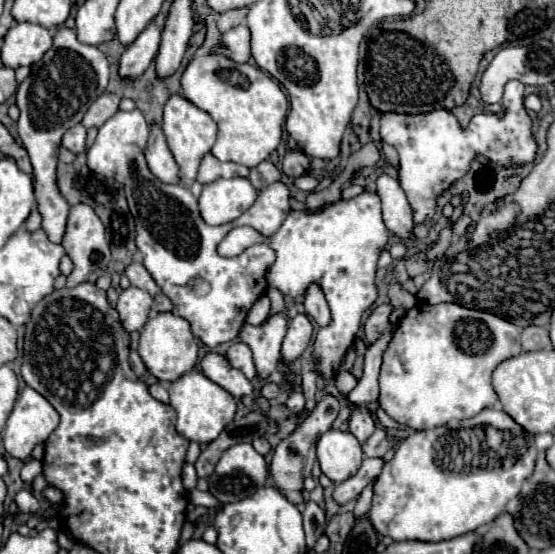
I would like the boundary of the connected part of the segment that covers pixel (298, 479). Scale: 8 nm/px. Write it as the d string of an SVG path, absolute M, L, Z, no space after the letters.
M323 394L317 400L315 408L307 414L307 418L303 422L299 422L295 426L295 430L275 446L273 458L271 458L271 464L269 464L269 476L273 478L275 488L289 502L293 502L293 504L303 504L305 502L305 498L303 498L303 480L307 476L311 476L311 470L313 470L313 464L315 464L315 444L317 444L319 436L325 434L333 426L335 418L339 414L339 408L341 408L339 398L335 398L331 394Z

